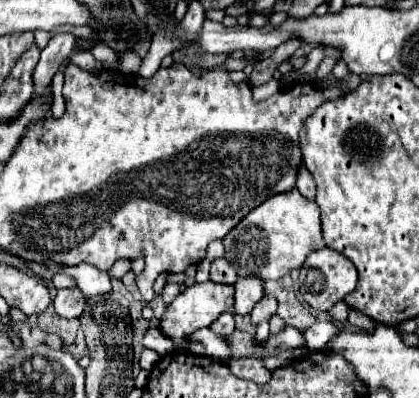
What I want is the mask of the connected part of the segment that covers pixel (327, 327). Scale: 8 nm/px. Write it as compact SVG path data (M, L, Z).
M317 321L313 325L309 325L305 331L303 331L303 339L305 339L305 345L311 349L311 351L323 351L325 343L337 335L337 327L331 323L331 321Z

